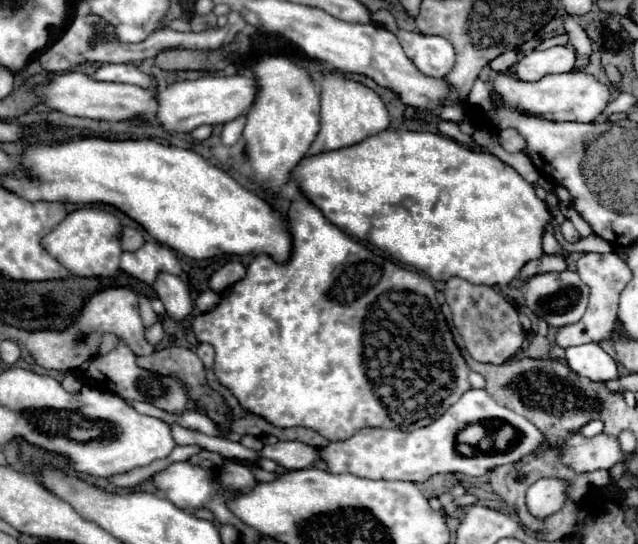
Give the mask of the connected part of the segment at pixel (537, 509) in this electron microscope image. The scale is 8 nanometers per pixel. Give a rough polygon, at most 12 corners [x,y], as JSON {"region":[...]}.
{"region":[[540,479],[526,493],[530,513],[544,519],[566,501],[568,483]]}

